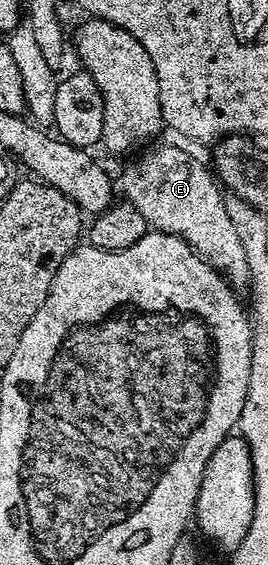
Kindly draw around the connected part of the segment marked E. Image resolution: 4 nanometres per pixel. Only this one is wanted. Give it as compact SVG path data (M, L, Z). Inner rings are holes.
M154 146L144 149L144 154L136 162L124 168L122 197L145 216L152 231L172 234L188 242L200 258L210 262L232 283L246 283L249 271L245 248L241 246L233 220L225 210L225 194L212 171L208 167L207 171L193 155L186 154L179 146Z

